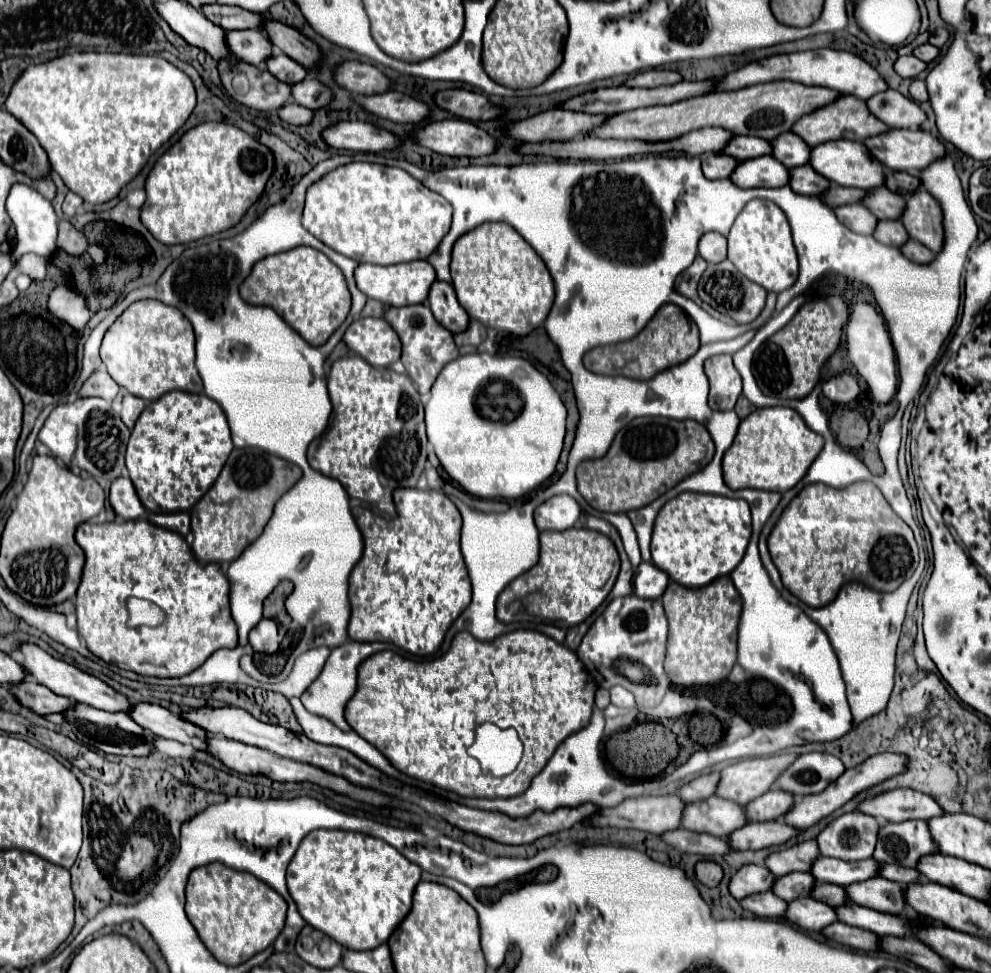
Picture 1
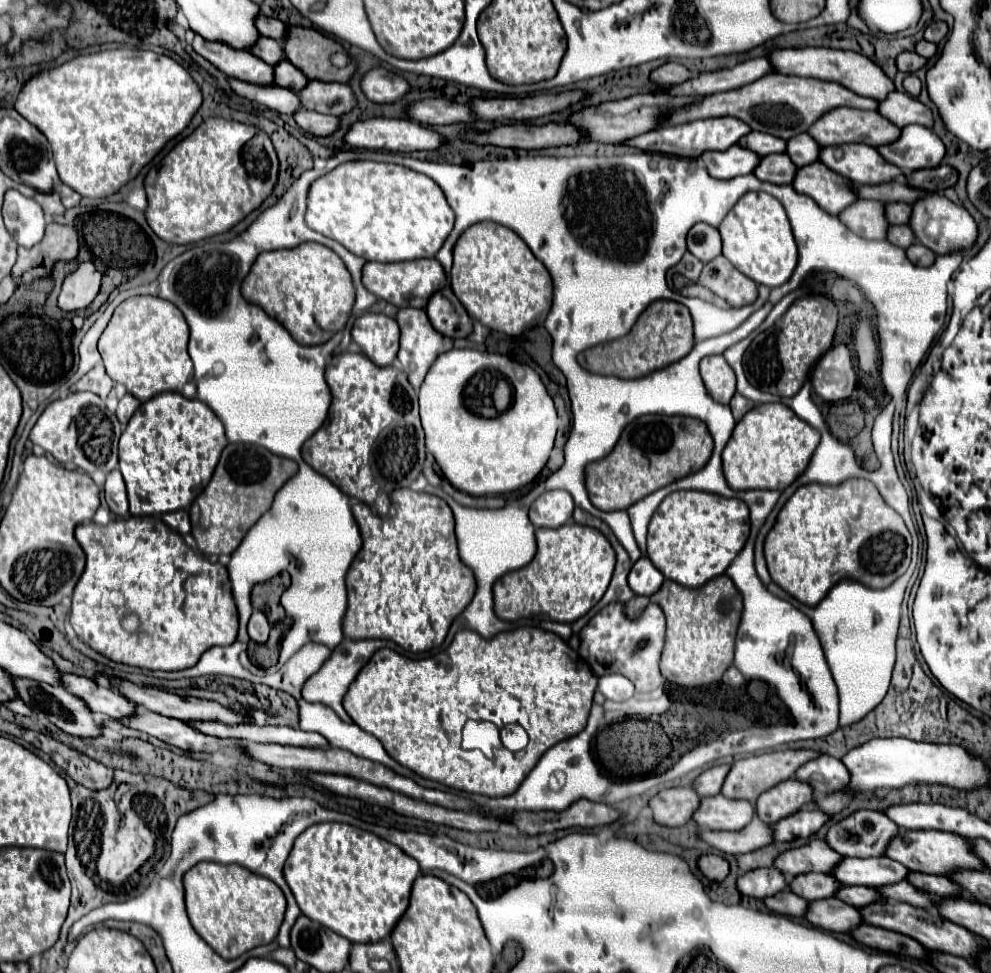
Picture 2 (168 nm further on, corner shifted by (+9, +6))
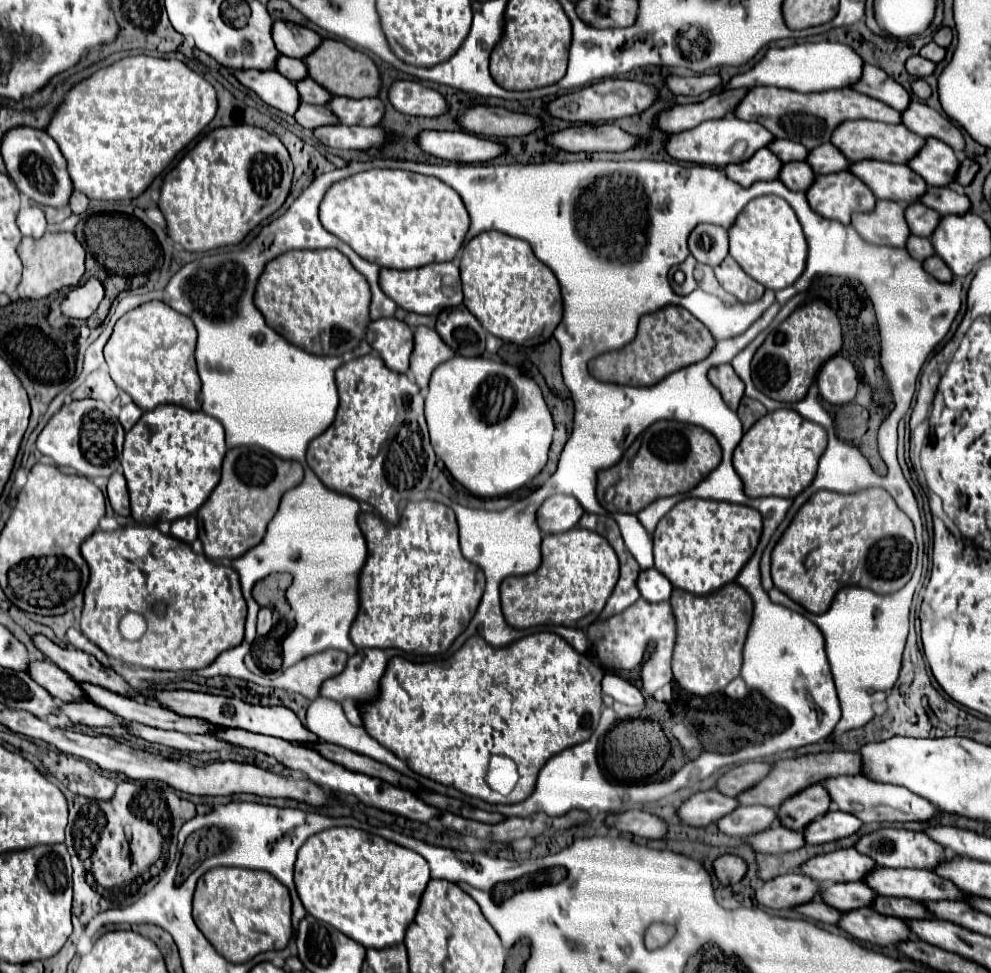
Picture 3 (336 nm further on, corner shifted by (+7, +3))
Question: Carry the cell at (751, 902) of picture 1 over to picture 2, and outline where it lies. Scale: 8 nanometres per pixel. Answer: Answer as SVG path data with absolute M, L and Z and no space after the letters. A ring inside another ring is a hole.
M785 889L783 893L773 895L769 899L763 899L763 901L771 911L781 913L781 915L789 915L789 917L803 917L807 913L807 907L809 907L809 901L801 899L791 889Z

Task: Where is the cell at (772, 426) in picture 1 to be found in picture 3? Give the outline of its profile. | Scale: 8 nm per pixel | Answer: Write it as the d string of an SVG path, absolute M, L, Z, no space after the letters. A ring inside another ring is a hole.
M781 408L775 412L767 412L765 418L759 418L741 438L739 446L733 452L733 468L737 470L739 478L745 486L745 496L759 498L759 496L781 496L781 498L795 498L803 488L811 484L817 472L817 460L825 452L827 446L827 432L805 418L801 418L791 408Z

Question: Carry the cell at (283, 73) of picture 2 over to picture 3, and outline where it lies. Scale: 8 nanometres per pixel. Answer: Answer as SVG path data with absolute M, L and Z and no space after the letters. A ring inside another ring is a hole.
M311 78L299 80L299 82L295 84L295 88L297 88L301 100L303 100L303 102L309 102L309 104L327 104L329 98L331 98L331 94L329 94L325 88L321 88L321 86L319 86L315 80L311 80Z

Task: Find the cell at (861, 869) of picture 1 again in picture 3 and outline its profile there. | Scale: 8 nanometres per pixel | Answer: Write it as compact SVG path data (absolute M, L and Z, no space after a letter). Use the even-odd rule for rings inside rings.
M875 868L863 882L879 896L899 896L919 902L927 900L963 900L965 892L929 870L913 868Z

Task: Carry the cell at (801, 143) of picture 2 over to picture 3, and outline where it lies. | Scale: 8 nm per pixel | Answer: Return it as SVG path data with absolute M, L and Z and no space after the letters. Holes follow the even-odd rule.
M823 144L809 150L805 162L813 168L815 174L831 174L837 170L847 170L849 166L849 160L833 144Z

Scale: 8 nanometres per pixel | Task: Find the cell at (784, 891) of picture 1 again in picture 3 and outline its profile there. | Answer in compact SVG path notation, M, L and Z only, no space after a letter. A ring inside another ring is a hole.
M839 882L831 886L823 886L819 890L819 898L837 910L869 906L875 896L877 894L869 890L863 882Z

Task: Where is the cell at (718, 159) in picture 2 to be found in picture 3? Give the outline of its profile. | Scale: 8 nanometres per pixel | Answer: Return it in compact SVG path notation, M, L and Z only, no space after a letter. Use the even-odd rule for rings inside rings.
M767 148L757 150L749 160L743 160L739 164L727 164L723 168L725 176L743 188L749 188L757 180L775 180L781 170L779 158L771 154Z

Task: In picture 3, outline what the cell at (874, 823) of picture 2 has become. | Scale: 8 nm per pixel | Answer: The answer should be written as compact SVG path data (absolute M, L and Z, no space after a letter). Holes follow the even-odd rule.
M879 828L875 832L863 834L855 842L855 850L859 854L865 854L875 860L877 866L889 866L889 868L933 868L937 862L947 858L947 852L943 846L933 842L923 832L913 832L905 828Z

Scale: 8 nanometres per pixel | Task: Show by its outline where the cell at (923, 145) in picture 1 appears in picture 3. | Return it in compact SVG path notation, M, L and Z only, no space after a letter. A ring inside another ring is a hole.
M927 138L925 146L907 162L907 166L917 172L929 186L949 186L961 190L953 184L959 160L955 152L937 138Z

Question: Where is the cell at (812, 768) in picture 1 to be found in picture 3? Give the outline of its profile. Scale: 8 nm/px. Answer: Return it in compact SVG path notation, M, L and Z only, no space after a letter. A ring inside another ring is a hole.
M861 774L857 776L833 776L821 782L839 810L857 816L861 822L907 822L907 820L931 820L935 806L925 798L909 792L903 786L873 782Z

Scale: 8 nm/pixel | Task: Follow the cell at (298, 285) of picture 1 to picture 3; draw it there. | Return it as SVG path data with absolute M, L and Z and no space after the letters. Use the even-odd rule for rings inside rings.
M335 248L295 250L273 258L259 276L255 306L267 324L291 344L317 356L349 354L363 338L371 290L347 256Z

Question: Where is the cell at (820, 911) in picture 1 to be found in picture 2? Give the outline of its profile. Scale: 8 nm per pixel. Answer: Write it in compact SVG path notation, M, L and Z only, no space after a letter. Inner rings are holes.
M835 897L811 901L805 917L809 923L823 927L825 931L833 931L833 933L849 933L863 923L859 909L855 909Z

